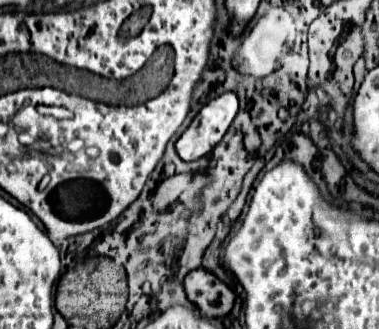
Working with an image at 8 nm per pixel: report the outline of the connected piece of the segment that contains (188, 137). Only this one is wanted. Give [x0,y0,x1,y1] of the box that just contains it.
[176,91,238,161]

